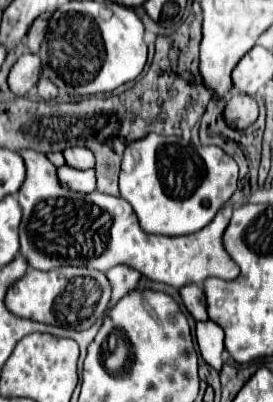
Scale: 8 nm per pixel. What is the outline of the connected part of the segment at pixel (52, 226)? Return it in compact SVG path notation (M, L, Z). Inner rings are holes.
M21 151L21 157L27 167L27 179L17 193L17 201L23 209L19 225L19 255L25 257L29 267L49 271L71 265L107 273L115 265L123 263L151 281L167 283L177 289L187 281L203 283L207 277L235 279L239 275L239 267L223 249L221 235L227 227L227 219L221 211L195 235L149 235L139 227L133 207L125 199L99 191L87 195L69 191L61 185L57 167L45 155L39 155L37 151Z

